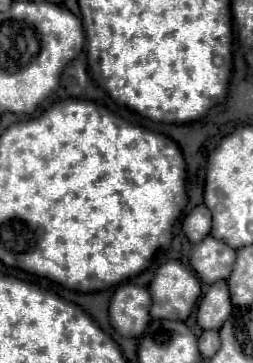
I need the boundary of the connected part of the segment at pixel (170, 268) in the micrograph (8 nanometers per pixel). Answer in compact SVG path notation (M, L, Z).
M178 260L162 264L150 282L150 316L186 320L200 296L200 280Z

